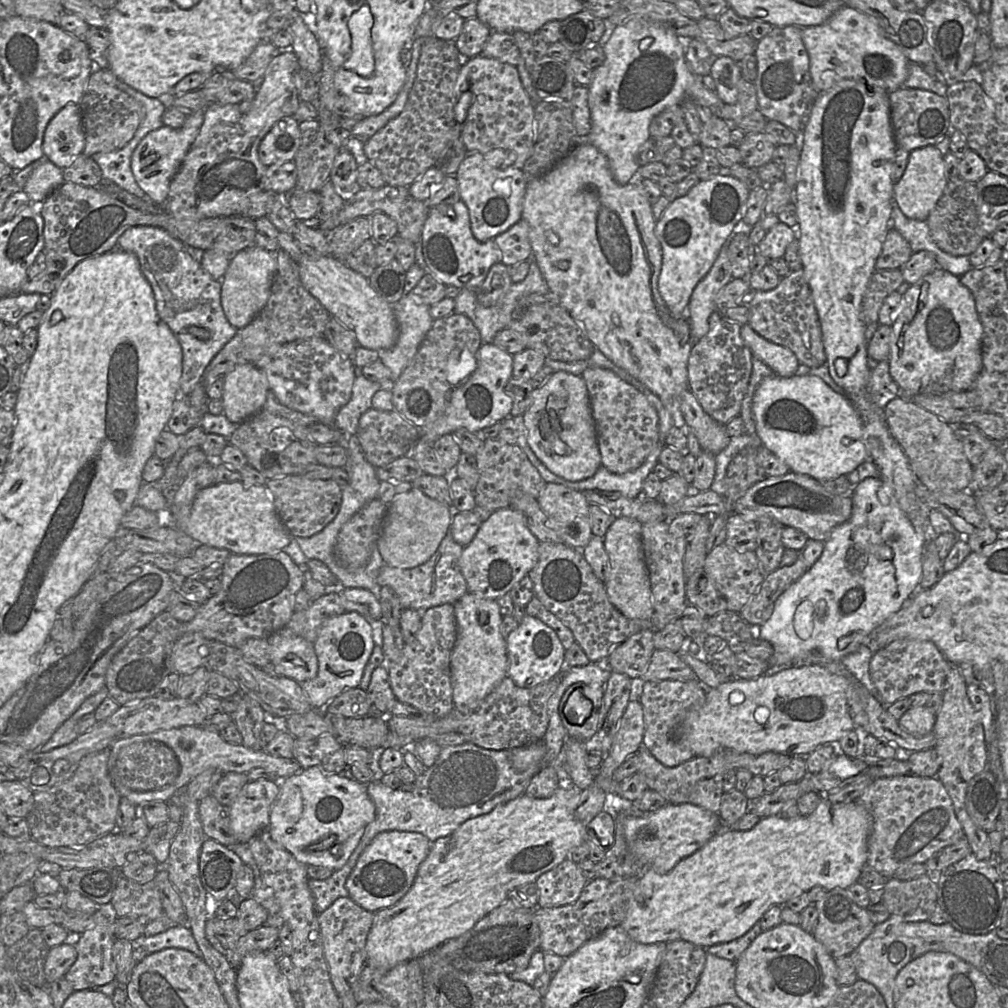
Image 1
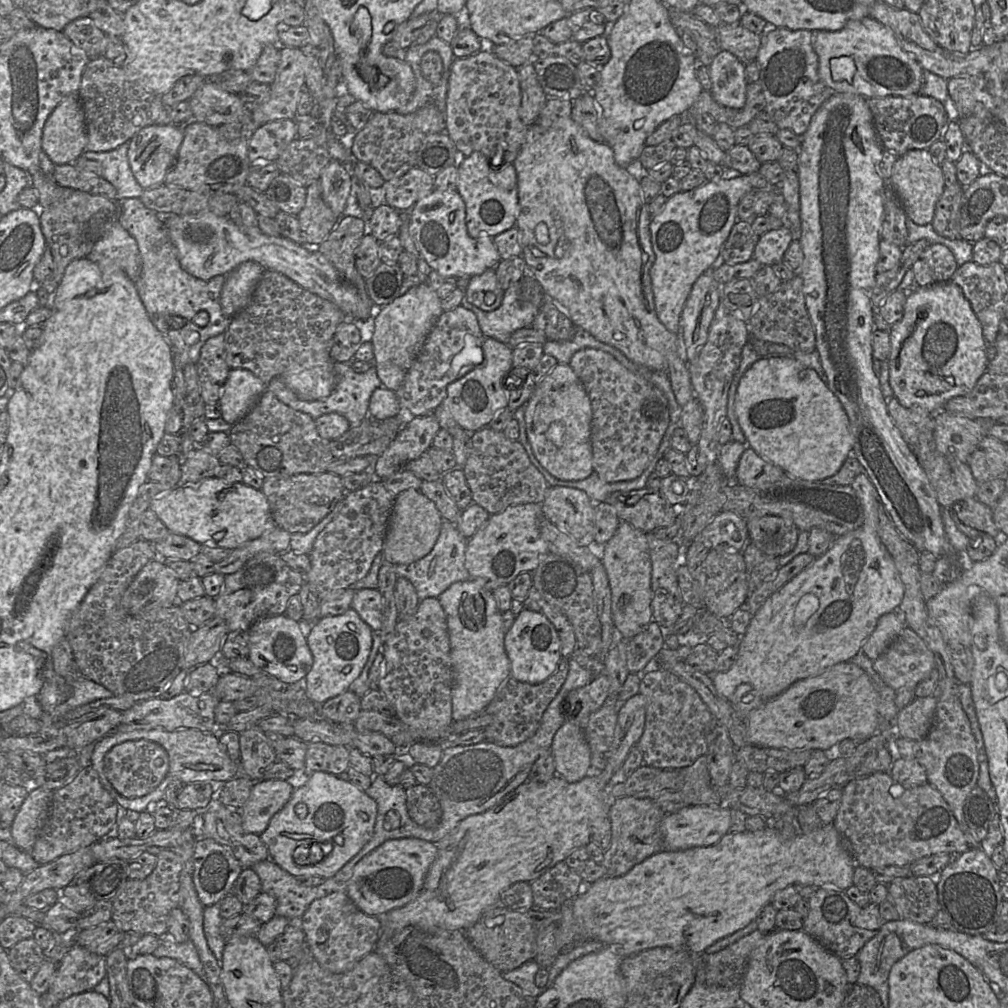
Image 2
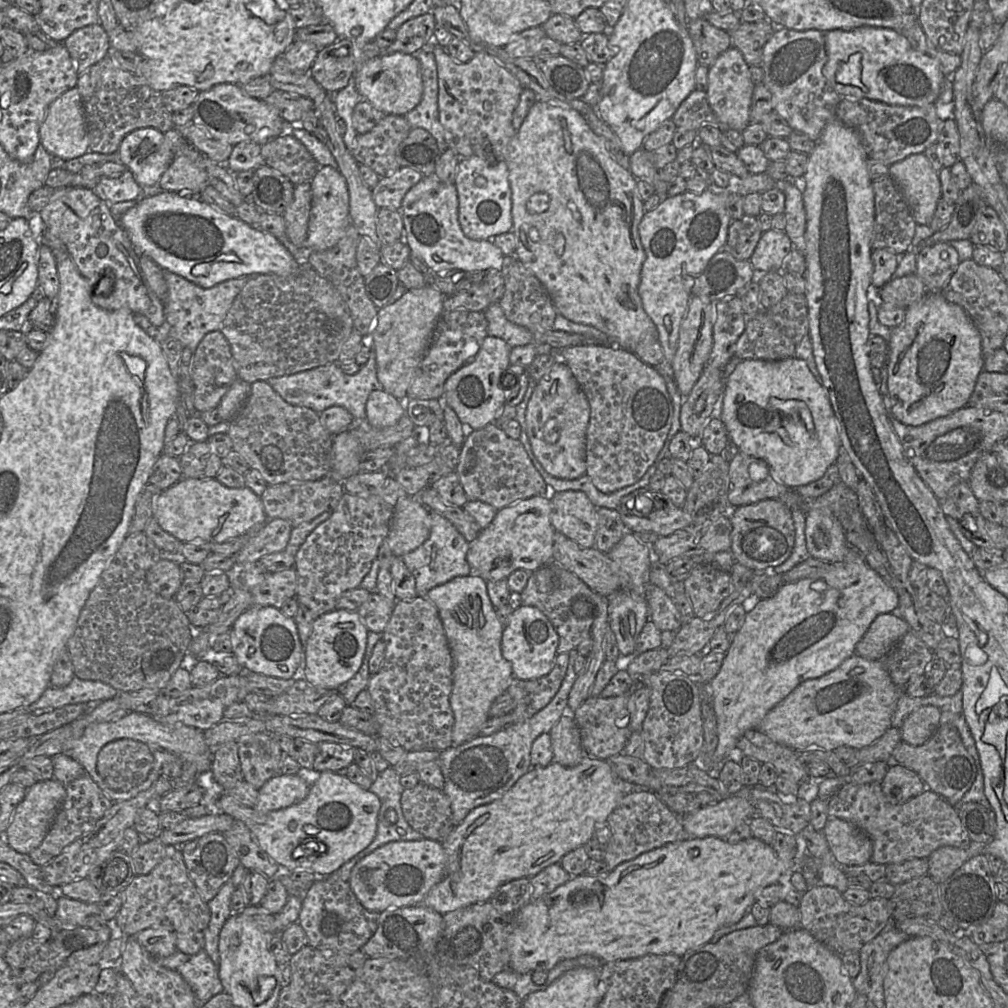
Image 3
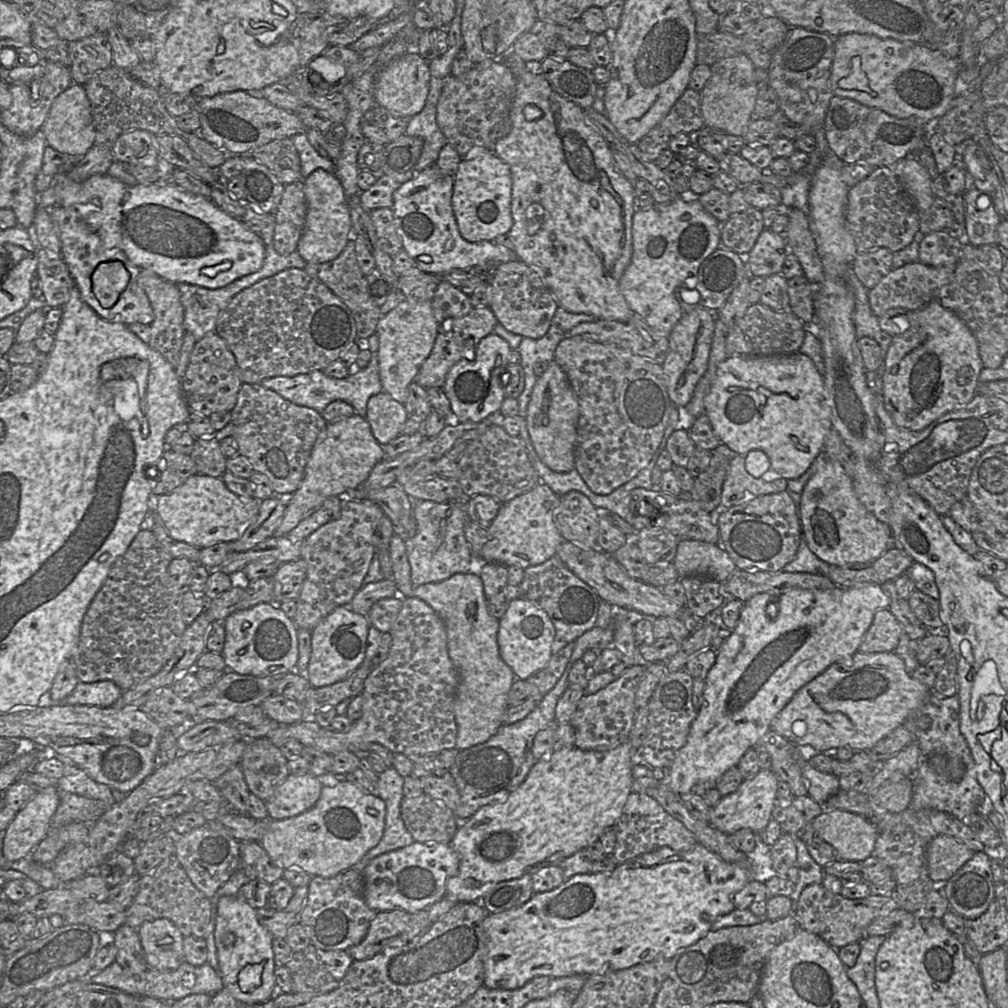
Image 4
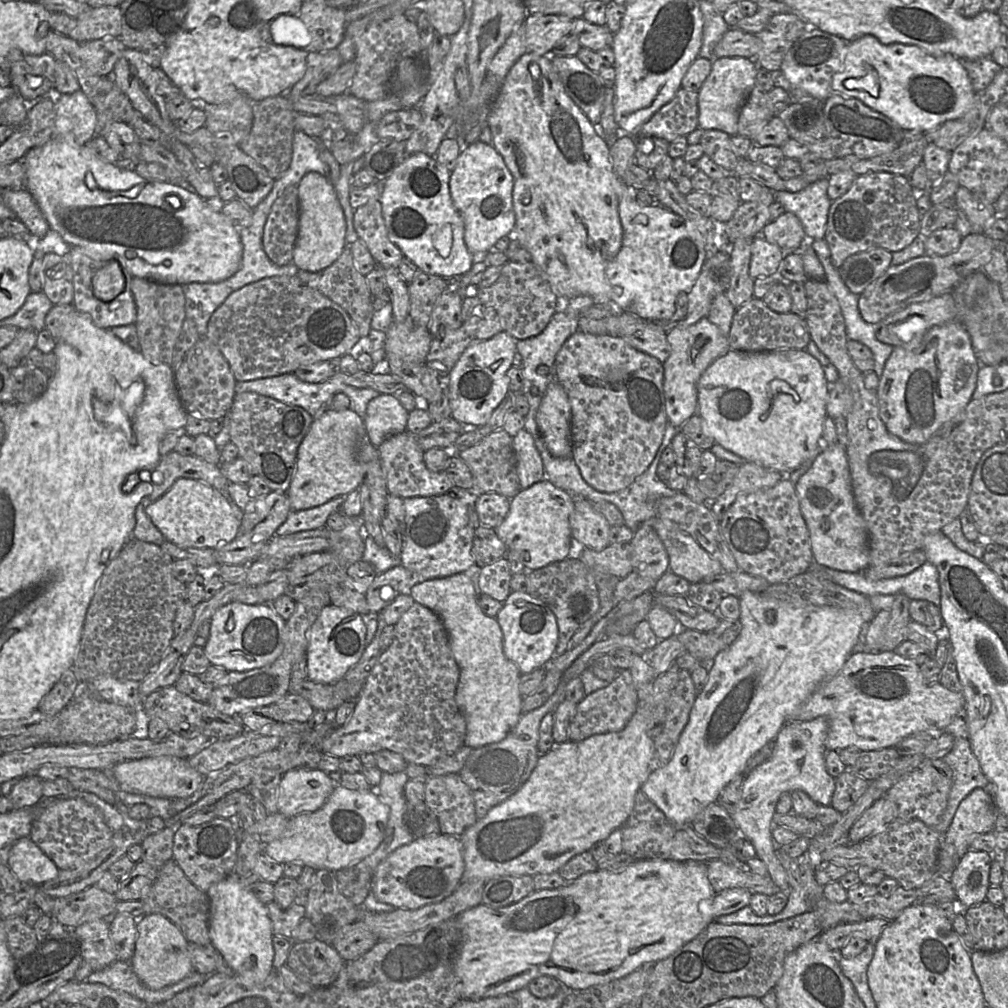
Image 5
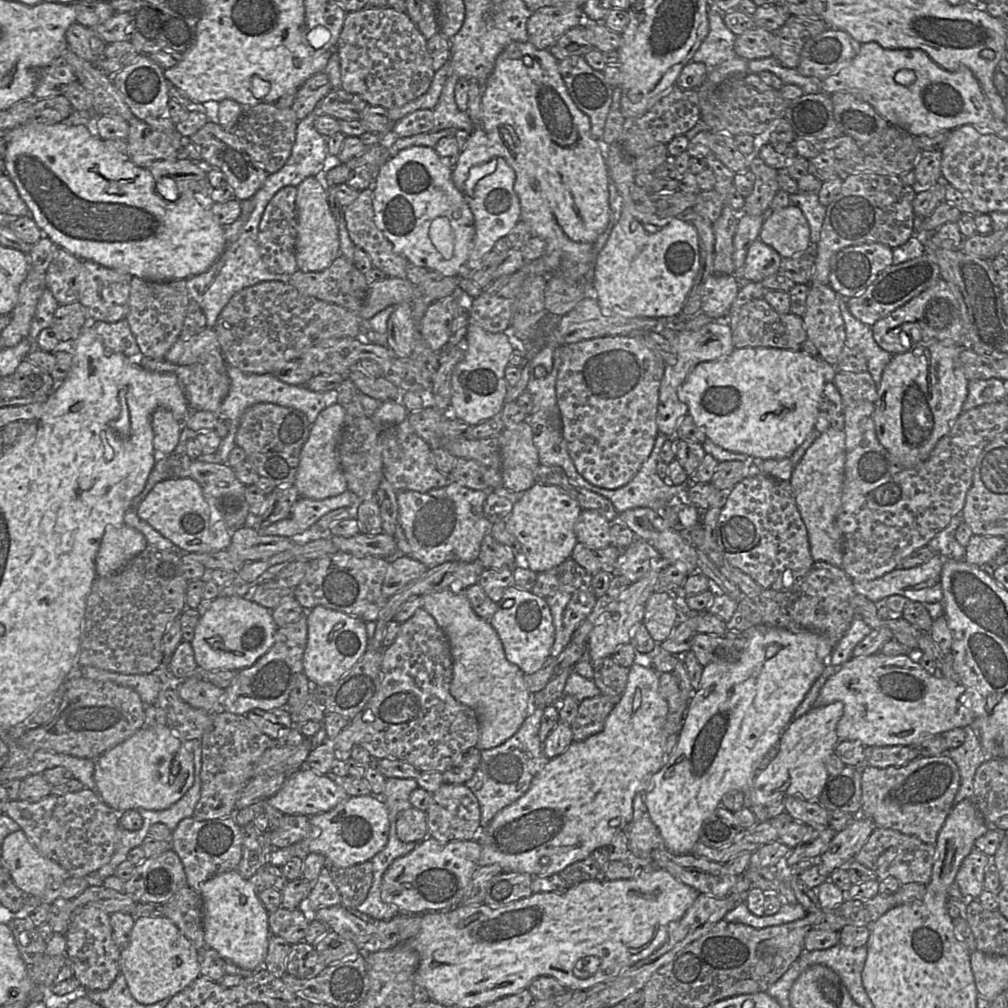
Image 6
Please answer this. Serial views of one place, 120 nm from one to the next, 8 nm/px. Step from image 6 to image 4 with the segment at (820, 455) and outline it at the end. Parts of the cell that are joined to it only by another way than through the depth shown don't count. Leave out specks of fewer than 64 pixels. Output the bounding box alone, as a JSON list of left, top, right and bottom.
[800,460,895,569]

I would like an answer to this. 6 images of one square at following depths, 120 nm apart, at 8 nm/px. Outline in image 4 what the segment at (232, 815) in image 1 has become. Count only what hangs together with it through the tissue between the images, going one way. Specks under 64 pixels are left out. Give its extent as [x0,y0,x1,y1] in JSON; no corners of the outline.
[265,772,323,820]

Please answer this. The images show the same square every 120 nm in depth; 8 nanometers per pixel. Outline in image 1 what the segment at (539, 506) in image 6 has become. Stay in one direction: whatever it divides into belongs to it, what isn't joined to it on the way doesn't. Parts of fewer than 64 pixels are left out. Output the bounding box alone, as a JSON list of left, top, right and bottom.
[458,508,539,600]

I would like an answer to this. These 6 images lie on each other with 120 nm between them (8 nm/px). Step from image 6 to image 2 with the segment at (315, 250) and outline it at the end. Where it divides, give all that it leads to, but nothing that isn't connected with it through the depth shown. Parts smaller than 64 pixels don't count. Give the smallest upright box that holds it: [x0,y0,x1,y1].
[319,160,351,219]

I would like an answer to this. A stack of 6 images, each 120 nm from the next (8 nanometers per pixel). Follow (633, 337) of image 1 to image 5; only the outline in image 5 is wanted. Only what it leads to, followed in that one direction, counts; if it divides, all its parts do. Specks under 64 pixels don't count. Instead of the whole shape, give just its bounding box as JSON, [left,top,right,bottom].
[487,52,623,312]

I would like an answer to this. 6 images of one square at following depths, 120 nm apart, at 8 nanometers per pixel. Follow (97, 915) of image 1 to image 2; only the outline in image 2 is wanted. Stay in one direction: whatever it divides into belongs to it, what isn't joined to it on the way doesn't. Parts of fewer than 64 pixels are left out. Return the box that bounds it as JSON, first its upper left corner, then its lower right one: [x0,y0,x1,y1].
[48,944,106,1001]

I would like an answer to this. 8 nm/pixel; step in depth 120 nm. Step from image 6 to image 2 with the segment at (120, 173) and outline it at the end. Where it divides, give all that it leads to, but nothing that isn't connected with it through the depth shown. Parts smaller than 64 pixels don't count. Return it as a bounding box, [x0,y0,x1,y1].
[157,212,381,320]

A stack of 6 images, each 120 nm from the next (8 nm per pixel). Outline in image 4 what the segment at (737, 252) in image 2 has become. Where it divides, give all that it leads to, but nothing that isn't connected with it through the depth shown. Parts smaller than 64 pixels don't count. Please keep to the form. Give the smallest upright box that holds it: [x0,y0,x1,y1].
[721,206,764,256]

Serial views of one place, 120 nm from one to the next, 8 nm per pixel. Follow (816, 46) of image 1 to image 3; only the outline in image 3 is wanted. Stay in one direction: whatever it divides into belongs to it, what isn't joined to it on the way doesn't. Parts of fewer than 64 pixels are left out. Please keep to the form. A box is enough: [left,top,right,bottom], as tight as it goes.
[823,26,945,106]

